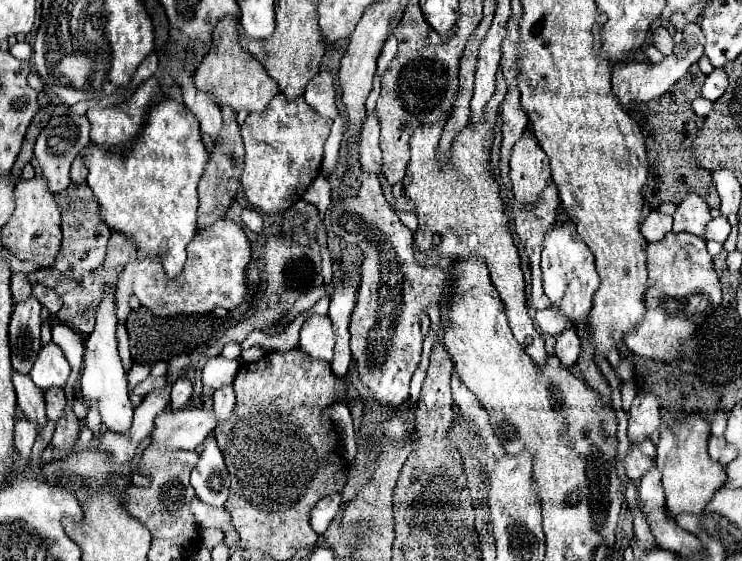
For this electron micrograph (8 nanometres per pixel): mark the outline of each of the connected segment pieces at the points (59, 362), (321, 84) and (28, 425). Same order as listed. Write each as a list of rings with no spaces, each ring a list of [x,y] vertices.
[[[51,342],[41,348],[29,376],[41,390],[47,390],[47,388],[63,388],[69,378],[69,372],[71,372],[71,368],[69,368],[67,358]]]
[[[319,72],[311,80],[311,84],[307,84],[303,98],[317,114],[321,114],[327,120],[335,120],[337,116],[335,86],[333,86],[333,76],[329,72]]]
[[[19,418],[15,422],[15,448],[21,458],[29,460],[35,438],[37,438],[37,426],[27,418]]]

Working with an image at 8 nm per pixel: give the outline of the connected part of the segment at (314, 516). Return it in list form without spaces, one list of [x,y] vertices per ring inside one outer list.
[[[331,494],[319,500],[319,504],[311,512],[311,526],[315,528],[317,534],[325,534],[327,526],[339,512],[339,506],[341,506],[341,494]]]

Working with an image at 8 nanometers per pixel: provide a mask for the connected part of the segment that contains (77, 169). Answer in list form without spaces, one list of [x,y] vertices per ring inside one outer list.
[[[89,146],[83,150],[83,154],[79,154],[79,156],[73,160],[73,166],[71,166],[71,180],[73,180],[75,184],[83,184],[85,178],[87,178],[87,168],[85,168],[85,162],[83,162],[87,150],[89,150]]]

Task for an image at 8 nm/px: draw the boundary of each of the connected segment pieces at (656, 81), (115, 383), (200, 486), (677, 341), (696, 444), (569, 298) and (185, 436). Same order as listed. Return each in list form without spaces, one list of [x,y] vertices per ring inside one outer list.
[[[681,44],[675,48],[671,56],[665,56],[661,64],[649,64],[649,62],[627,62],[627,64],[617,64],[613,68],[613,96],[621,102],[623,108],[627,108],[631,102],[651,102],[659,96],[663,96],[685,72],[693,62],[699,60],[699,48],[695,46],[693,50],[685,50]]]
[[[107,288],[105,298],[101,300],[99,310],[97,310],[95,330],[85,340],[81,394],[85,400],[97,402],[99,412],[101,412],[101,420],[105,422],[105,426],[109,430],[127,432],[127,428],[131,428],[131,420],[133,420],[133,404],[129,402],[129,396],[127,396],[127,378],[125,378],[125,370],[121,366],[121,358],[117,354],[115,328],[117,328],[115,294],[111,292],[111,288]]]
[[[209,438],[197,468],[191,472],[191,486],[197,492],[197,498],[211,506],[223,506],[229,496],[229,474],[223,462],[223,454],[217,448],[215,438]]]
[[[669,232],[661,242],[647,246],[649,282],[647,314],[637,332],[627,334],[625,344],[637,356],[669,362],[681,352],[683,340],[691,338],[697,322],[721,304],[721,282],[713,268],[705,240],[687,232]]]
[[[689,414],[683,422],[673,424],[669,430],[661,432],[657,444],[655,464],[661,470],[661,484],[665,490],[665,506],[671,516],[677,514],[701,514],[713,494],[725,484],[725,468],[707,456],[707,436],[709,424],[699,414]]]
[[[567,220],[565,224],[557,224],[555,228],[551,228],[551,232],[547,232],[547,240],[543,242],[543,254],[541,254],[541,270],[543,270],[543,288],[551,304],[563,314],[567,322],[581,324],[589,316],[593,294],[599,288],[599,274],[595,270],[593,252],[583,244],[571,220]]]
[[[203,408],[163,410],[155,416],[153,436],[165,436],[169,450],[195,450],[217,426],[215,414]]]

